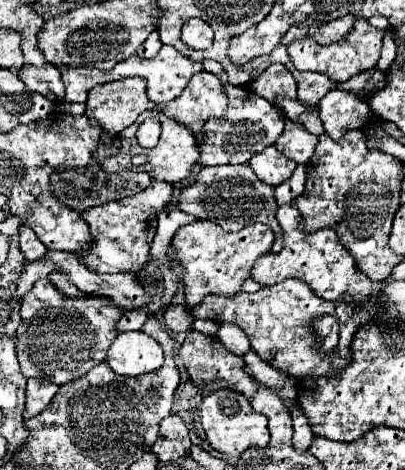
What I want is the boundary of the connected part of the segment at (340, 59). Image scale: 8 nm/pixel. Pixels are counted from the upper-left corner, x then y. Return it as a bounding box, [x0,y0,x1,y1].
[327,18,381,82]

